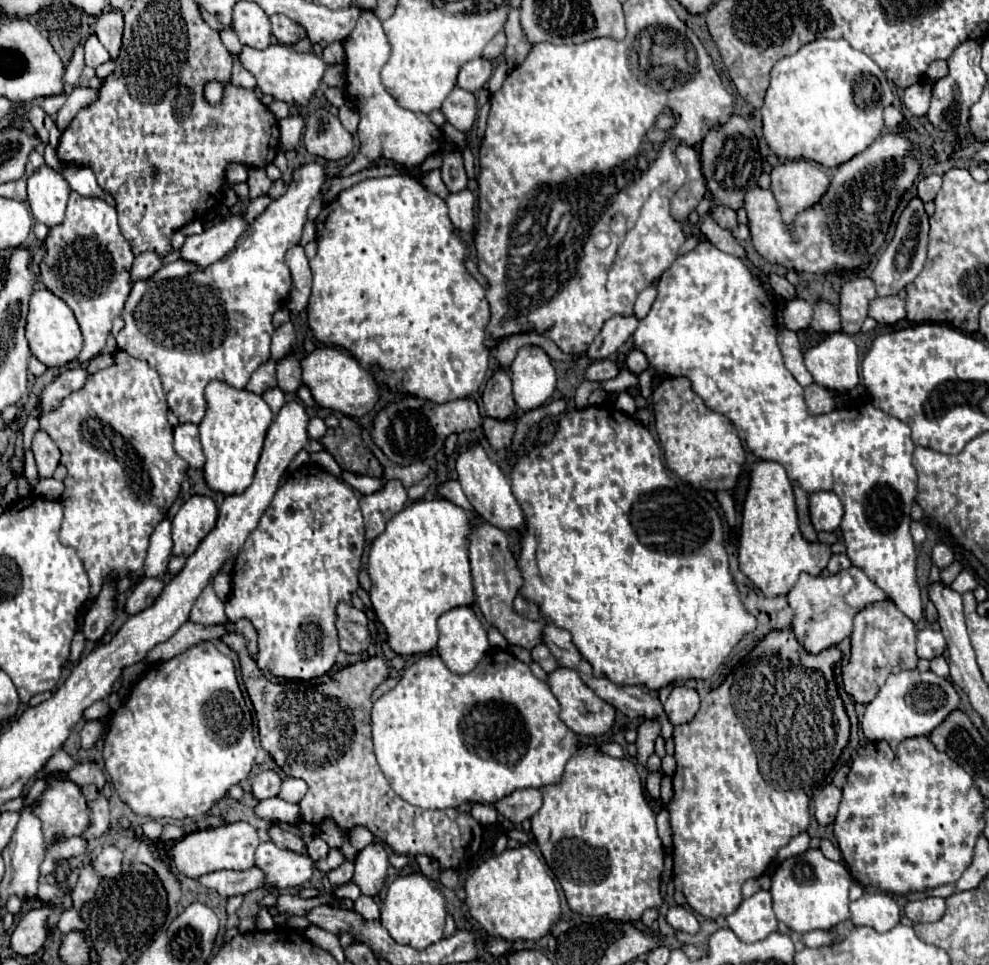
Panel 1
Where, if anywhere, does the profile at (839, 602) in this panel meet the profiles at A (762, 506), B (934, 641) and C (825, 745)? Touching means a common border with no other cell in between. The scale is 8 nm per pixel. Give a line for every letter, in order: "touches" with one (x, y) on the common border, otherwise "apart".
A: touches (800, 575)
B: apart
C: touches (805, 649)

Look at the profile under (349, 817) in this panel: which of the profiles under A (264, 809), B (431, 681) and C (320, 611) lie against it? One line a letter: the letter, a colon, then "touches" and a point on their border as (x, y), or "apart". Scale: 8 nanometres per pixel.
A: touches (299, 812)
B: touches (388, 781)
C: touches (299, 678)

